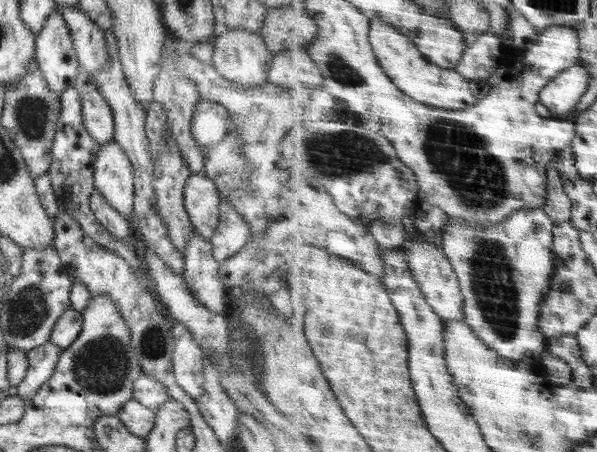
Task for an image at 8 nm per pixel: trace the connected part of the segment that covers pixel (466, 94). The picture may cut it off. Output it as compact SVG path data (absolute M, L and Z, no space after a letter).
M380 18L371 20L371 42L377 51L378 59L381 60L382 67L389 72L390 77L393 77L398 88L405 91L409 97L433 107L460 111L478 106L478 103L489 98L490 93L494 90L489 79L482 81L467 79L462 72L434 63L410 36L407 36L393 23Z

